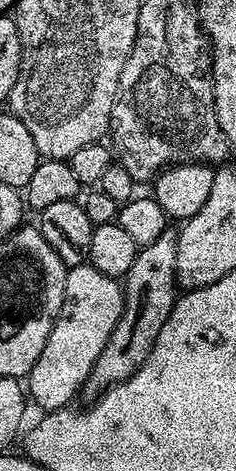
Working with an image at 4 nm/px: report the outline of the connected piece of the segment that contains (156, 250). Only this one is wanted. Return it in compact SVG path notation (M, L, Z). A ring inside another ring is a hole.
M166 231L154 239L154 243L143 246L137 252L134 267L130 267L123 277L124 310L88 376L86 389L92 395L103 393L113 383L128 381L139 371L142 363L146 363L158 339L158 331L162 331L162 323L166 323L170 311L176 306L176 243L177 238Z

